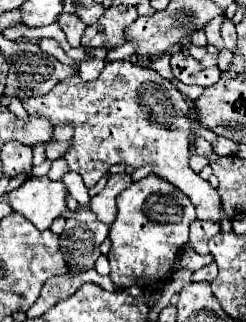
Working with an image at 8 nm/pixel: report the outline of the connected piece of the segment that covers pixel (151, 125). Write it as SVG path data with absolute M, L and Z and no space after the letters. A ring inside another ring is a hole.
M127 60L107 62L99 78L91 82L83 82L79 76L65 78L57 82L49 94L27 98L23 108L27 112L45 116L53 126L75 126L75 134L71 138L73 148L65 154L65 160L73 172L81 174L87 188L93 188L119 160L133 168L149 164L153 166L153 174L165 178L187 194L197 210L199 220L221 224L225 218L221 214L221 198L217 190L189 168L189 144L191 138L195 138L193 128L197 122L191 116L191 106L185 96L157 72L135 66Z

